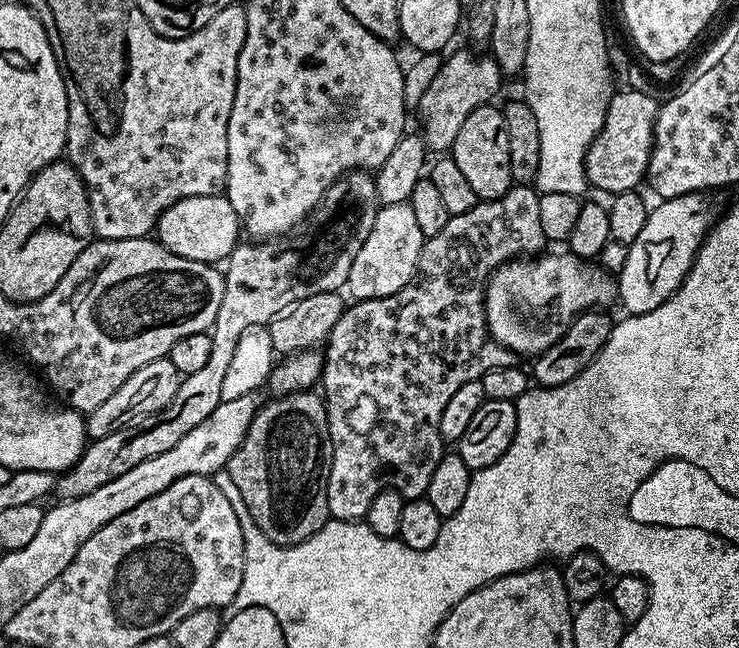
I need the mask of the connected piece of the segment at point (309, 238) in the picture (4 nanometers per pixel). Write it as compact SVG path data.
M364 170L346 172L324 191L323 198L317 202L308 219L299 228L282 236L273 236L259 242L248 242L252 244L247 242L237 244L236 249L228 256L226 267L223 269L224 293L222 306L218 306L218 318L212 323L210 329L212 337L210 359L202 365L202 370L194 370L194 374L181 379L178 394L170 398L170 406L145 416L129 428L120 428L114 434L106 434L106 438L92 440L75 464L57 479L55 495L60 500L73 500L82 498L86 494L94 494L98 486L106 486L106 482L114 482L114 478L126 474L126 470L134 470L138 462L146 462L146 458L166 454L166 450L178 446L178 442L182 442L182 438L186 438L186 434L190 434L190 430L194 430L198 422L206 422L206 418L214 414L214 410L221 402L222 382L242 334L257 326L267 326L275 316L285 312L302 298L310 298L310 294L343 289L348 282L350 266L354 266L354 258L358 258L358 250L362 250L362 242L366 242L374 226L377 211L375 179Z

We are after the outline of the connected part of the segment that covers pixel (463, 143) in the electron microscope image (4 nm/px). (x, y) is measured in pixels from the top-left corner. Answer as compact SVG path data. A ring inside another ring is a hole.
M491 103L483 104L466 122L462 122L462 130L458 130L458 138L454 138L450 149L450 158L458 162L458 170L470 187L474 189L477 201L497 200L514 187L510 174L510 146L506 135L506 118L499 107Z

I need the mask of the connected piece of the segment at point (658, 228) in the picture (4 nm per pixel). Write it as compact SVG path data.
M691 192L660 200L649 211L646 226L638 238L628 245L625 266L618 274L618 300L624 303L624 312L639 314L649 312L666 302L680 288L696 257L700 243L704 241L714 223L714 215L708 209L707 195Z

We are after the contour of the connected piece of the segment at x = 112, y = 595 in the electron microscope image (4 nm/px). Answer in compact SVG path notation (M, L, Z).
M152 540L144 542L132 550L128 550L116 564L110 586L108 586L108 604L114 620L126 630L146 630L150 626L156 626L164 618L172 616L178 608L184 608L184 600L188 598L188 592L192 590L196 580L196 568L194 558L186 550L184 542L178 540Z

